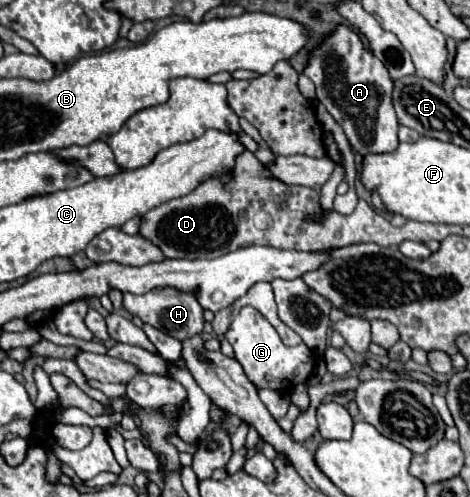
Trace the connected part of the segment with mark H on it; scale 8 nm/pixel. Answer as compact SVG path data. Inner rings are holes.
M156 288L156 290L150 290L150 292L142 294L142 296L124 292L124 308L130 314L138 316L142 322L152 324L154 328L166 332L168 336L172 336L176 340L184 340L188 336L200 334L202 332L202 326L204 326L204 316L202 316L204 310L198 304L196 296L194 294L180 292L176 288Z

